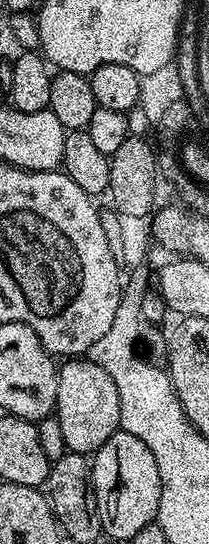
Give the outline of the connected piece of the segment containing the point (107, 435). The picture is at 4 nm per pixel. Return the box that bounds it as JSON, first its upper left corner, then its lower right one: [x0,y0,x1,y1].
[54,356,121,456]

